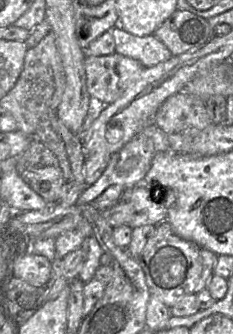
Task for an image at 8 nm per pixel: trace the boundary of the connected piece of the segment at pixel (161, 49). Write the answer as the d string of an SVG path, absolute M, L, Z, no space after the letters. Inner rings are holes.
M120 22L112 28L116 52L138 60L144 67L168 61L172 52L154 34L137 36L125 31Z

